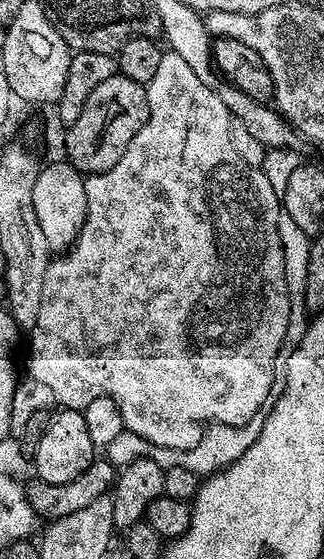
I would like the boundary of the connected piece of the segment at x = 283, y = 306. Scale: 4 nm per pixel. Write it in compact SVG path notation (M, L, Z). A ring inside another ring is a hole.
M173 53L162 54L160 66L156 69L156 77L152 77L152 81L145 84L145 88L148 97L148 109L150 110L148 121L142 126L140 133L136 133L136 137L132 137L132 145L128 145L124 157L120 157L120 161L116 161L116 165L112 165L110 171L85 176L86 220L84 225L73 245L65 253L51 258L48 273L44 273L44 297L40 297L40 317L36 317L36 325L28 335L28 339L30 339L30 371L28 371L28 375L29 378L40 381L46 388L52 389L55 404L61 405L63 408L84 409L89 403L96 401L96 397L108 397L120 409L122 426L129 434L131 431L136 438L150 443L151 448L163 447L164 449L188 450L200 443L204 430L203 425L219 423L220 425L243 427L248 421L252 420L252 417L267 406L268 400L271 398L270 390L274 387L274 370L277 367L279 370L280 367L282 342L290 320L290 294L284 277L284 249L280 245L280 233L278 232L280 195L272 185L268 185L268 177L264 172L257 167L248 166L240 157L240 153L236 153L232 133L230 132L232 122L230 110L226 108L224 101L220 101L220 97L215 93L213 87L204 85L204 81L200 81L200 77L196 77L196 73L192 73L192 68L179 55Z

